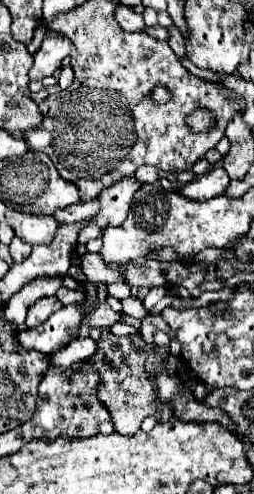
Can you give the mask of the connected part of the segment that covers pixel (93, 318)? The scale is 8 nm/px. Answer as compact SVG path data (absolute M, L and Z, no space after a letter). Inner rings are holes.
M104 283L95 284L97 296L99 298L99 307L93 313L87 313L79 325L77 337L83 339L91 333L93 327L111 327L113 323L121 321L121 313L115 313L109 305L107 305L106 297L108 295L106 285Z

